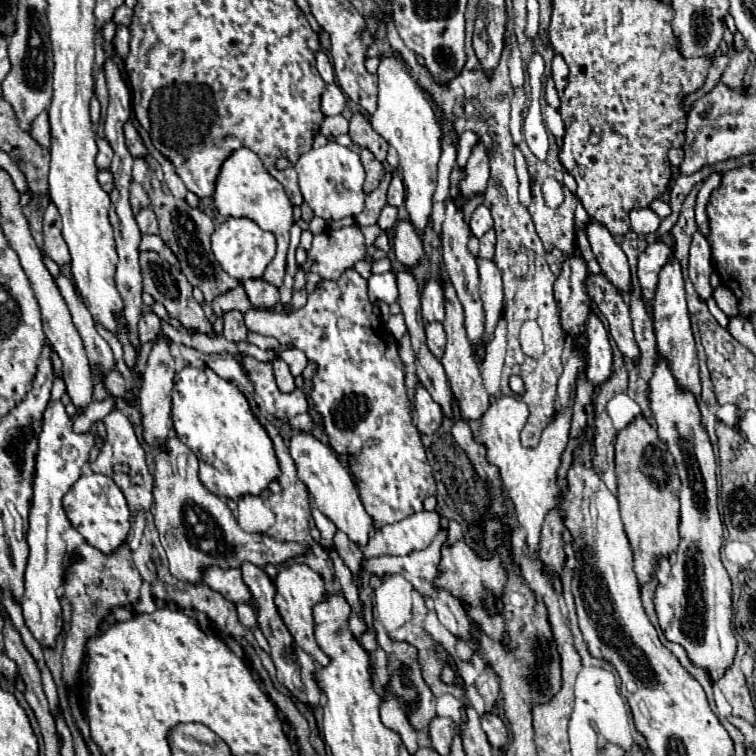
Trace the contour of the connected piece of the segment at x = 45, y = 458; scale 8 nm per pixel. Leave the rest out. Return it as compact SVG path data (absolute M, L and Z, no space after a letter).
M50 402L44 412L44 426L40 434L40 446L36 456L36 482L34 482L34 502L32 502L32 518L28 528L28 544L30 558L26 564L26 582L24 596L18 600L22 606L24 622L32 636L42 644L42 648L54 648L56 640L62 632L62 610L56 596L56 588L64 580L64 556L66 542L62 534L72 528L68 516L62 506L64 494L70 486L82 476L82 468L88 462L88 454L94 446L92 434L74 434L72 422L62 406L62 402Z

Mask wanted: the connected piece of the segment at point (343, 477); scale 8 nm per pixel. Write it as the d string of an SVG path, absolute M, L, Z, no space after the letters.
M296 432L290 438L288 448L290 448L290 456L298 470L298 478L306 484L318 510L324 516L328 516L336 524L338 530L346 532L352 542L356 542L358 546L364 546L368 542L368 534L372 532L372 518L368 516L368 512L364 510L364 506L360 502L360 496L356 492L350 472L340 464L338 456L332 452L332 448L326 446L324 442L320 442L310 432Z

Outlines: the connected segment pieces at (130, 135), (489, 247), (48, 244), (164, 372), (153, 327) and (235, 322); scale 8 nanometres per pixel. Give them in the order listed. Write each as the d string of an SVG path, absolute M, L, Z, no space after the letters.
M126 122L124 124L124 134L126 134L126 146L128 146L128 152L134 156L134 158L146 158L148 156L148 148L144 146L140 134L136 132L136 128L132 126L132 122Z
M488 230L482 238L480 238L480 258L492 258L494 256L494 244L496 244L496 238L494 238L494 230Z
M50 206L46 208L44 212L44 254L48 254L58 266L64 266L70 262L68 258L68 246L62 238L62 230L60 230L60 214L56 210L56 206Z
M158 336L154 340L154 346L150 350L146 370L144 370L144 382L140 388L140 414L142 414L142 424L144 424L144 440L148 444L154 442L164 442L168 436L168 418L172 410L172 388L174 388L174 376L176 376L176 360L170 354L170 344L164 336Z
M144 312L138 322L138 340L140 344L152 342L160 332L160 318L154 312Z
M226 312L224 314L224 338L230 342L246 342L246 324L242 312Z

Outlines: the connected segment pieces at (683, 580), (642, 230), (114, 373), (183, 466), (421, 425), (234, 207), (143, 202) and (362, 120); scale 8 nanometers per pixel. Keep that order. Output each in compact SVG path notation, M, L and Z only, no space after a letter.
M658 356L654 374L648 382L648 404L658 436L676 458L676 468L682 480L680 546L672 560L672 576L668 584L658 586L654 594L654 606L666 638L684 646L690 660L716 680L732 664L736 652L736 638L732 634L732 586L728 572L720 562L724 526L718 514L716 460L706 426L702 424L696 396L678 384L670 370L670 362L664 356Z
M650 208L632 210L630 212L630 226L638 236L650 236L650 234L654 234L658 230L660 216L656 212L652 212Z
M116 366L108 372L108 376L104 378L104 384L106 384L106 390L108 390L112 396L124 396L124 392L126 392L126 388L128 388L124 376L118 372Z
M170 434L166 438L166 442L160 448L156 448L156 452L154 452L154 490L152 490L152 494L154 494L152 514L154 514L156 530L160 534L160 544L164 546L164 550L168 554L170 574L178 580L200 582L200 570L210 564L220 566L220 568L238 568L244 562L252 562L252 564L264 568L266 564L284 564L286 560L304 556L308 552L308 546L298 544L298 542L280 542L280 540L274 540L266 534L244 532L238 526L232 510L200 482L196 456L192 454L192 450L188 450L188 446L184 446L178 440L176 434Z
M418 386L416 390L414 410L416 410L416 426L422 434L434 434L440 428L444 414L440 406L432 400L432 396L422 386Z
M238 148L234 150L222 164L220 174L216 178L216 188L214 188L214 204L216 210L222 216L246 216L250 220L254 220L262 230L274 232L276 240L278 240L278 254L274 256L274 260L268 264L268 270L264 272L264 280L280 286L282 278L284 278L284 268L286 268L286 252L288 252L288 244L290 244L290 226L294 224L294 216L292 216L292 204L284 192L284 188L280 186L280 182L276 182L276 178L272 178L260 158L250 150L250 148Z
M132 180L130 184L130 204L132 204L132 210L140 210L140 208L146 208L148 206L148 192L144 190L144 186L136 180Z
M354 114L350 120L350 132L348 134L352 138L352 144L358 144L360 148L370 150L380 162L386 162L388 144L384 142L384 138L380 138L380 134L374 132L374 128L370 126L366 116Z

